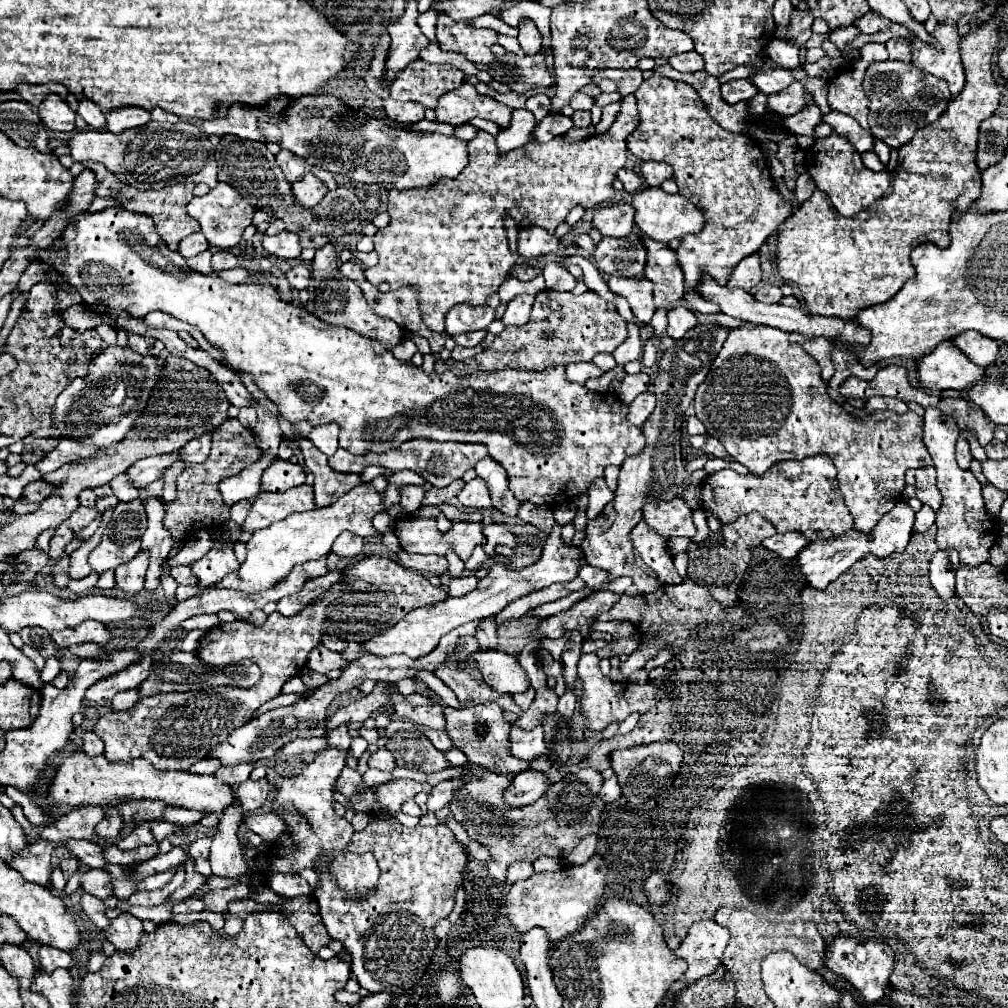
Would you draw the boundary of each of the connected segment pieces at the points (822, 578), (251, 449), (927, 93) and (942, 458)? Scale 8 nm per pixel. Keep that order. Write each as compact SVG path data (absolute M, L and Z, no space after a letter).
M899 501L889 513L885 513L879 523L873 527L873 531L863 533L863 531L847 531L841 537L833 537L827 541L817 541L817 543L809 543L807 547L801 549L797 561L799 561L799 569L805 575L805 579L809 581L811 587L815 589L825 589L831 581L835 581L845 569L849 569L855 561L859 561L861 557L873 553L877 557L887 557L895 551L903 551L909 543L911 531L913 531L913 523L915 523L915 513L911 507L907 507L903 501Z
M227 419L213 437L213 447L205 463L187 463L185 471L177 477L177 499L167 505L167 513L163 523L171 531L171 537L175 539L177 533L183 531L197 531L197 529L209 529L217 531L223 529L229 521L229 509L223 505L219 483L237 475L247 465L255 463L259 459L261 451L255 445L253 433L245 429L237 419Z
M891 59L875 61L867 67L863 89L869 99L871 133L883 139L893 149L899 149L901 145L911 141L919 127L939 119L939 115L947 107L947 101L951 99L947 81L941 81L939 77L925 73L915 65L903 65L901 61Z
M937 409L925 411L925 431L923 441L931 453L933 465L937 469L937 487L943 493L943 507L937 513L937 545L939 547L953 547L959 551L959 559L965 565L979 565L989 561L989 547L999 537L999 523L985 513L983 497L981 497L981 483L975 479L971 471L959 469L955 461L955 441L959 437L959 429L953 417L945 415Z

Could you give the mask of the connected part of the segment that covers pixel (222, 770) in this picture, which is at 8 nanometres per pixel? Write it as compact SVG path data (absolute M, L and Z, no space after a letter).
M239 763L239 765L231 765L231 767L221 766L214 775L223 783L239 785L241 781L249 779L251 769L253 769L253 763Z

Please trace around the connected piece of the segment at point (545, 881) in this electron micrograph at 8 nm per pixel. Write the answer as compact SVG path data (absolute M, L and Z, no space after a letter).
M593 855L585 865L579 867L563 867L555 873L535 873L533 877L511 885L505 899L507 917L521 933L533 927L543 927L547 929L551 941L559 941L575 933L589 915L599 911L605 893L605 879L607 865L599 855Z

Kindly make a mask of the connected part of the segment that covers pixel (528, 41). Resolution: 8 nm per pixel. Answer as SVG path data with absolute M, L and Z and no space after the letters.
M523 19L519 23L519 43L527 55L535 55L541 49L543 35L539 33L539 29L531 19Z

